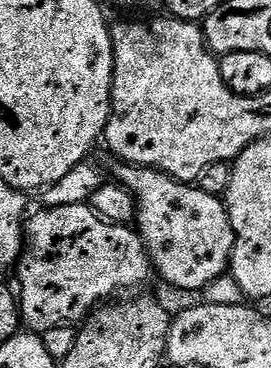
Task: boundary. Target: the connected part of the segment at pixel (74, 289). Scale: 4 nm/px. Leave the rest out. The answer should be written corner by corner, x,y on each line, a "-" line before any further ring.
87,203
53,205
40,210
40,213
32,212
26,222
23,251
17,262
19,316
30,332
41,335
58,325
82,322
100,303
119,295
114,293
135,289
153,277
151,257
132,226
114,225
101,219

